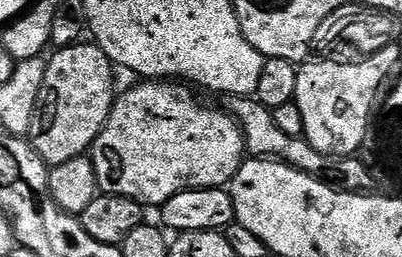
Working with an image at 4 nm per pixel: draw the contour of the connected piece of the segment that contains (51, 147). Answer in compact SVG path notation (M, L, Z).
M82 42L66 48L58 48L47 60L47 74L43 86L39 86L39 98L35 102L35 114L31 118L30 146L50 168L59 162L71 162L71 158L86 155L92 149L99 134L105 129L107 118L113 109L113 72L115 65L98 44Z

